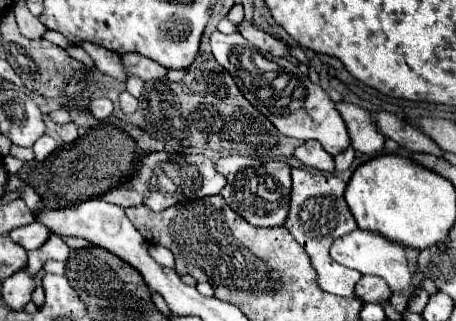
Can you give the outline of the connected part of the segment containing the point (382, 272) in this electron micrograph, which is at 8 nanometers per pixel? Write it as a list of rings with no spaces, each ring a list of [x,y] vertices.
[[[357,228],[351,234],[345,234],[341,240],[335,240],[333,242],[331,256],[333,256],[335,262],[339,262],[339,264],[343,264],[347,268],[355,268],[361,274],[369,274],[369,276],[383,278],[393,294],[401,294],[409,302],[417,294],[417,286],[413,284],[415,274],[409,270],[407,256],[405,256],[405,248],[403,246],[397,246],[397,244],[393,244],[393,242],[389,242],[389,240],[373,234],[373,232],[361,232]]]

